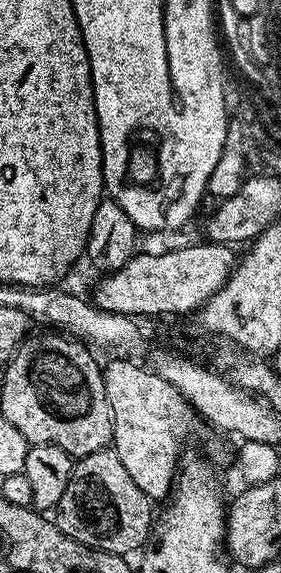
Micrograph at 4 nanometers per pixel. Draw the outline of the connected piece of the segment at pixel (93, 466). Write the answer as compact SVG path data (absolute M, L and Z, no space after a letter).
M109 447L102 451L94 451L94 455L86 455L79 458L73 464L72 474L66 483L66 491L62 491L62 499L57 503L54 510L56 525L70 539L78 539L78 543L86 543L95 549L110 551L121 555L129 555L141 548L149 540L154 528L154 513L152 517L153 502L130 479L126 467L122 467L122 459L118 459L115 448Z

